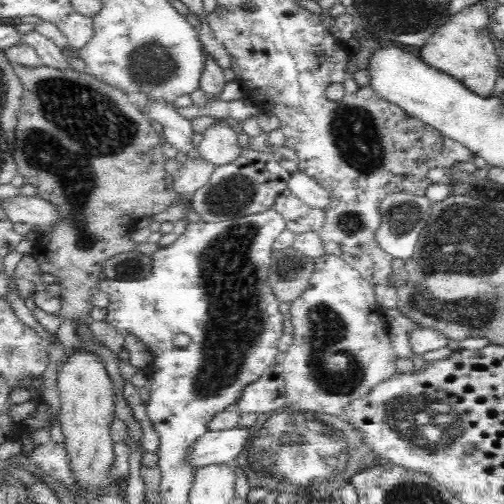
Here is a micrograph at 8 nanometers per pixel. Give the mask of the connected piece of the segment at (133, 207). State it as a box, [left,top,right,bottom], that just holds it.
[9,61,182,332]

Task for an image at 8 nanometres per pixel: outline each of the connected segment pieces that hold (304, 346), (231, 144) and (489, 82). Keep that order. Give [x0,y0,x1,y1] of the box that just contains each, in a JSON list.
[[282,253,397,417],[198,121,243,168],[419,2,498,96]]

